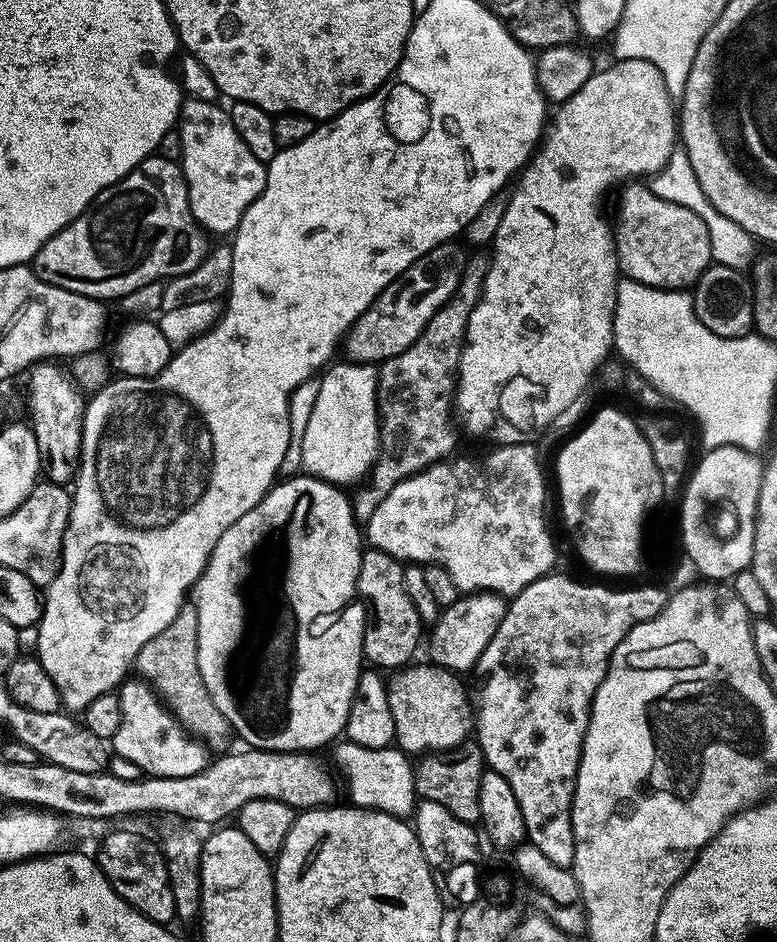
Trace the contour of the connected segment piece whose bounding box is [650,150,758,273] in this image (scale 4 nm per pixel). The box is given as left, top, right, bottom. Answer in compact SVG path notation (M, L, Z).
M683 150L672 153L667 166L651 179L650 187L654 194L658 194L658 198L666 198L666 202L678 202L678 206L686 206L686 210L694 210L694 214L698 214L698 218L706 222L706 230L710 234L713 249L724 248L723 264L742 273L747 273L751 269L758 256L757 241L749 232L742 230L738 222L730 222L730 218L719 212L710 202L710 198L706 198L706 194L702 194L702 186L698 186L698 178L694 178L694 166L690 166L690 158Z

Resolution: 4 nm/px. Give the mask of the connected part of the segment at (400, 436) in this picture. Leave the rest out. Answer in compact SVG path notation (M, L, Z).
M473 251L467 257L456 293L441 306L434 318L430 318L424 333L409 348L402 350L402 354L379 365L376 410L380 417L380 451L370 469L369 484L354 496L354 511L361 521L368 521L378 502L382 502L398 482L409 480L422 469L455 453L452 451L456 448L456 432L448 425L448 419L452 412L454 416L454 393L458 387L466 326L480 300L489 263L489 257L483 251Z

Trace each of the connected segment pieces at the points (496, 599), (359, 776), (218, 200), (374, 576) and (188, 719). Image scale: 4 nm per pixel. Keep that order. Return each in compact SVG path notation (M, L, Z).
M474 592L461 595L460 599L455 600L450 607L441 611L439 620L431 629L435 663L457 674L464 674L475 668L482 650L490 646L490 638L494 638L494 630L498 630L507 609L505 597L499 592Z
M351 742L343 743L337 743L335 745L335 748L337 747L336 760L340 763L345 774L348 775L348 792L352 795L351 803L358 808L372 808L375 812L385 812L391 816L401 818L411 817L416 811L418 797L416 794L416 773L409 753L402 752L395 746L367 748L366 746L358 746Z
M185 99L180 106L178 131L182 138L182 154L179 165L184 170L184 180L188 183L188 201L194 218L207 233L235 233L236 227L242 222L242 214L262 194L266 186L267 167L254 154L242 138L238 138L238 130L234 130L234 122L230 122L227 111L219 103L211 100Z
M369 547L358 570L356 591L370 613L370 623L364 630L364 659L380 670L399 670L405 667L415 657L412 655L420 644L422 623L403 586L404 569L405 565L390 554Z
M195 607L181 608L174 622L170 622L162 634L150 638L150 642L146 642L146 646L142 646L136 655L134 668L141 672L137 673L160 698L164 707L176 717L177 723L188 736L198 740L213 753L224 754L229 751L228 743L234 740L233 730L222 710L214 706L198 670L198 618Z

